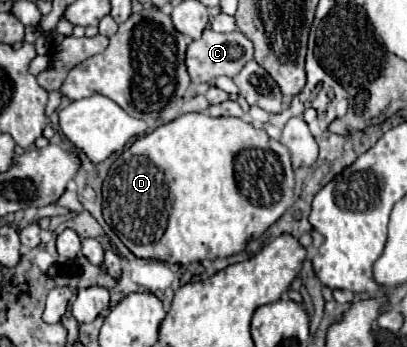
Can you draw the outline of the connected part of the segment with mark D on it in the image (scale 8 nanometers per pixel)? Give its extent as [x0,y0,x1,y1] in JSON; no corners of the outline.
[103,113,293,265]

